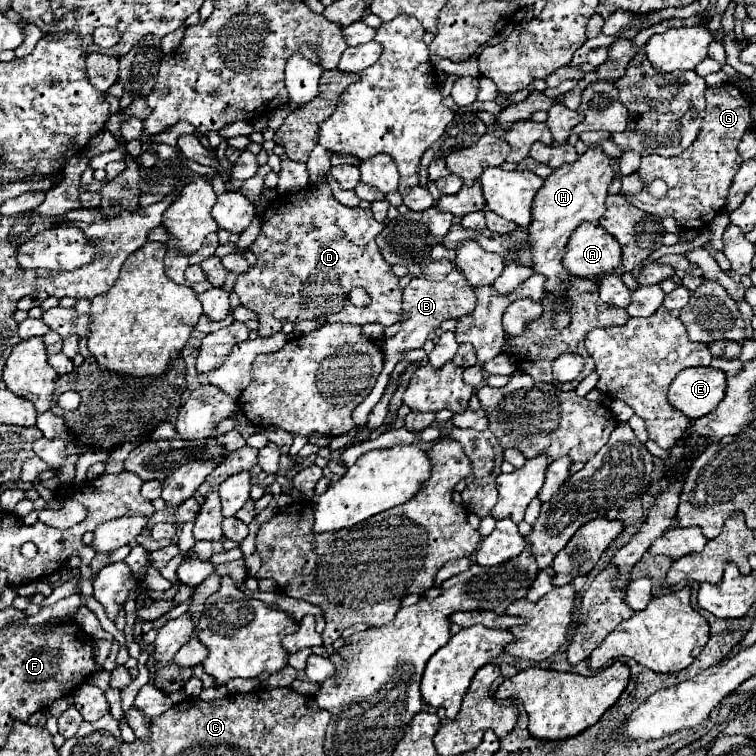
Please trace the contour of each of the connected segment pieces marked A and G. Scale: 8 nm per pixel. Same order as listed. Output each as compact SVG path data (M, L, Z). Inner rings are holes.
M586 222L570 236L562 264L576 278L598 280L618 268L620 260L620 244L602 226Z
M728 82L716 88L706 88L706 102L708 106L706 106L706 116L702 120L700 134L690 148L686 148L680 156L674 158L662 158L656 154L642 158L638 174L646 184L654 178L662 178L668 184L666 198L662 200L650 198L646 190L634 198L628 198L634 206L638 206L648 214L656 214L660 218L672 216L682 228L686 220L702 220L708 224L724 208L730 182L744 162L736 152L736 148L742 136L748 130L752 130L750 100L736 84Z

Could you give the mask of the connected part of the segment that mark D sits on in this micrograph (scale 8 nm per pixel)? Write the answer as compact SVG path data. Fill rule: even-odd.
M326 180L320 190L304 188L270 202L262 220L262 232L250 244L250 250L256 254L258 264L252 266L248 272L240 274L234 282L234 292L240 296L240 302L258 314L258 334L266 338L276 334L284 322L300 320L342 322L358 326L372 322L390 326L402 320L402 290L398 290L398 278L390 272L392 268L384 262L374 242L382 228L384 224L374 220L372 210L348 208L336 202L330 194L330 188L326 186ZM358 286L368 292L368 306L356 308L350 302L350 290Z

